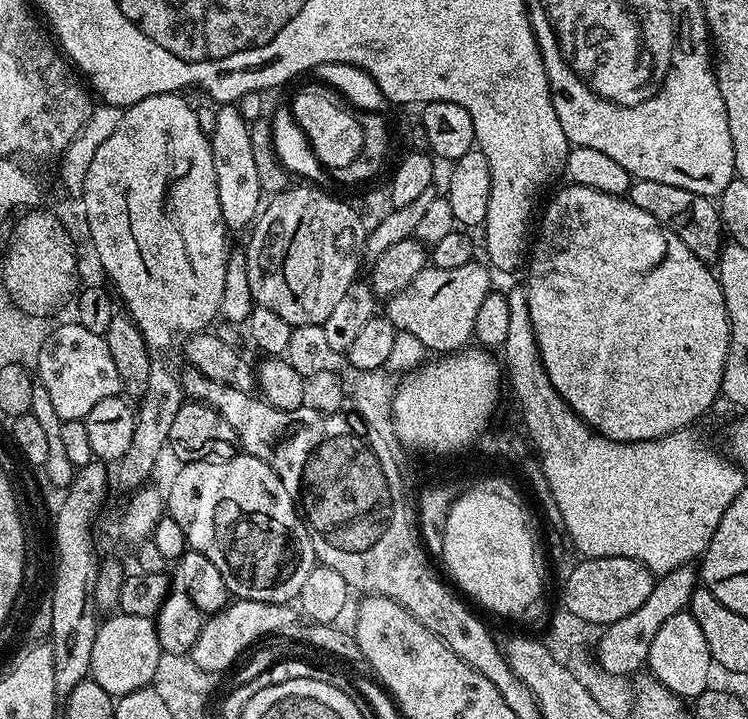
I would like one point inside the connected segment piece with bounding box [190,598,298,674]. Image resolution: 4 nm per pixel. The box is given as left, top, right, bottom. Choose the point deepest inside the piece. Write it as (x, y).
(225, 635)

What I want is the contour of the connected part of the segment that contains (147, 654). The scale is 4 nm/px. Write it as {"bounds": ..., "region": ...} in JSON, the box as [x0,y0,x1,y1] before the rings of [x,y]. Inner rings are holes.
{"bounds":[90,612,161,698],"region":[[[120,612],[109,615],[105,620],[108,621],[105,624],[103,621],[96,629],[94,651],[90,654],[90,679],[98,682],[98,686],[102,686],[102,690],[114,698],[149,687],[161,654],[155,619]]]}

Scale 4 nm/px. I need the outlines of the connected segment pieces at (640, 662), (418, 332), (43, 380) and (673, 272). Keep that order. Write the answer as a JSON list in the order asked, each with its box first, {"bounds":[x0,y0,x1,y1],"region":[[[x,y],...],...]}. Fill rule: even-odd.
[{"bounds":[595,564,698,677],"region":[[[680,564],[672,568],[664,577],[657,579],[650,590],[650,598],[634,610],[634,614],[626,614],[626,618],[618,618],[618,622],[607,625],[596,644],[595,663],[612,676],[629,677],[639,667],[647,665],[650,654],[650,642],[654,642],[654,634],[658,634],[662,622],[666,618],[674,618],[674,614],[685,611],[692,603],[692,595],[698,587],[698,572],[695,567]]]},{"bounds":[386,262,493,354],"region":[[[473,262],[458,266],[458,270],[425,266],[414,278],[414,282],[390,297],[386,317],[401,333],[409,332],[416,336],[418,343],[433,348],[436,351],[433,353],[451,354],[465,347],[476,331],[474,318],[478,318],[482,298],[486,298],[493,287],[493,273],[481,264]]]},{"bounds":[34,322,122,420],"region":[[[69,322],[53,327],[44,339],[40,352],[34,359],[34,372],[38,382],[50,394],[51,404],[60,420],[83,420],[102,402],[102,398],[121,395],[122,387],[117,367],[110,358],[109,347],[103,336],[90,334],[86,326]]]},{"bounds":[528,183,730,444],"region":[[[569,183],[544,208],[544,217],[540,220],[540,233],[535,233],[530,248],[528,264],[528,305],[530,322],[534,322],[534,338],[538,342],[540,361],[546,374],[558,390],[558,394],[587,422],[592,431],[600,436],[616,440],[620,444],[633,444],[639,440],[657,440],[679,432],[682,428],[692,428],[699,416],[704,416],[712,408],[712,403],[721,399],[722,374],[726,366],[726,354],[730,346],[730,322],[726,314],[726,302],[722,286],[716,279],[715,271],[705,261],[699,260],[665,224],[660,224],[646,210],[638,210],[634,202],[624,196],[602,194],[590,186]]]}]

